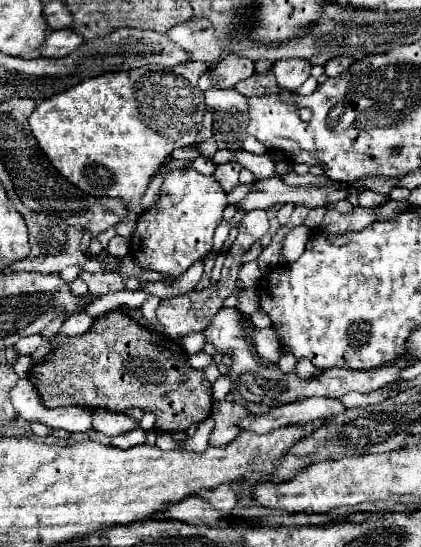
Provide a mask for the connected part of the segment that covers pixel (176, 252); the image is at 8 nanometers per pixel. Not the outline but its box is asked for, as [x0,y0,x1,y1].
[132,170,228,276]

